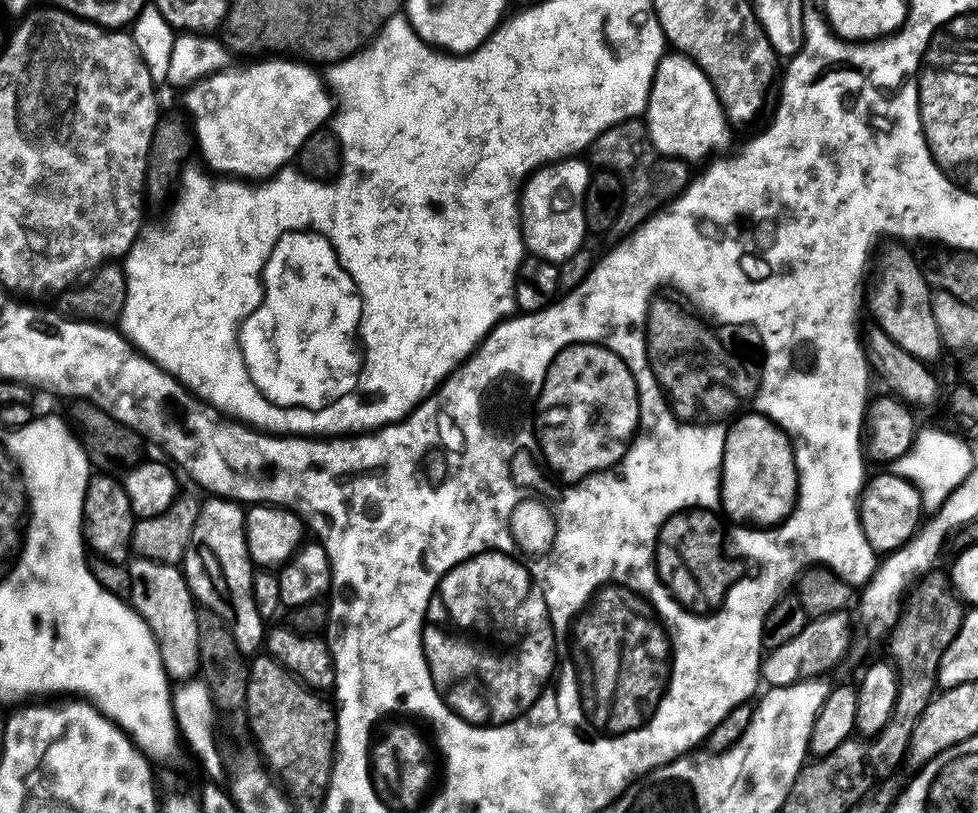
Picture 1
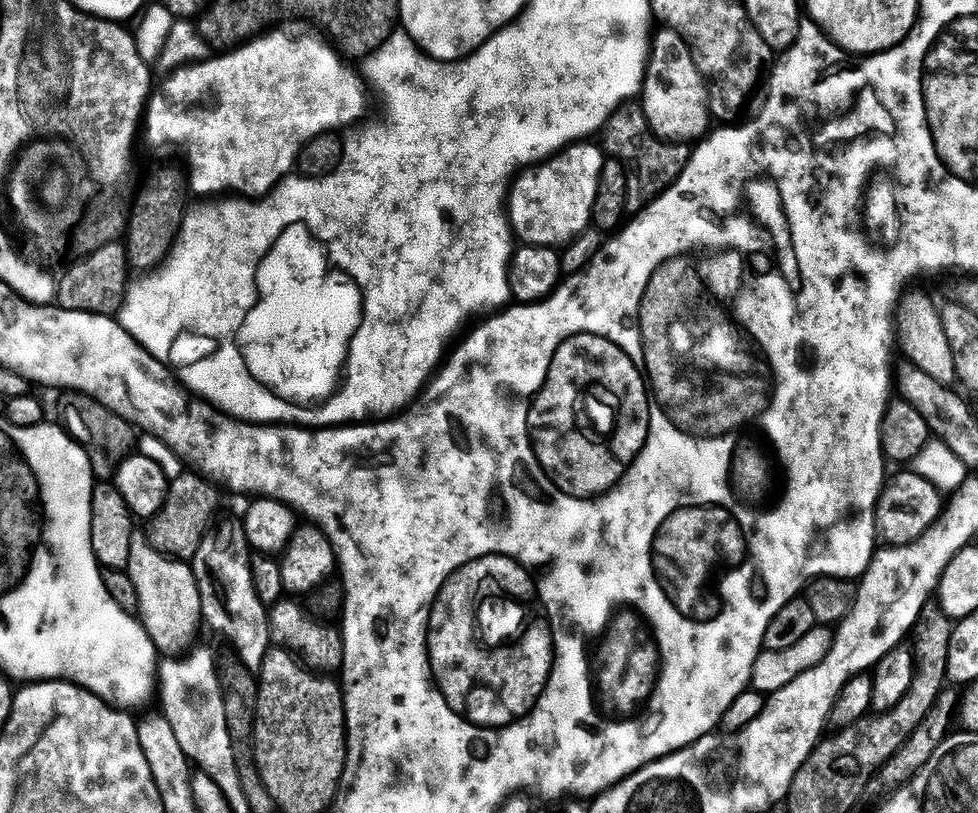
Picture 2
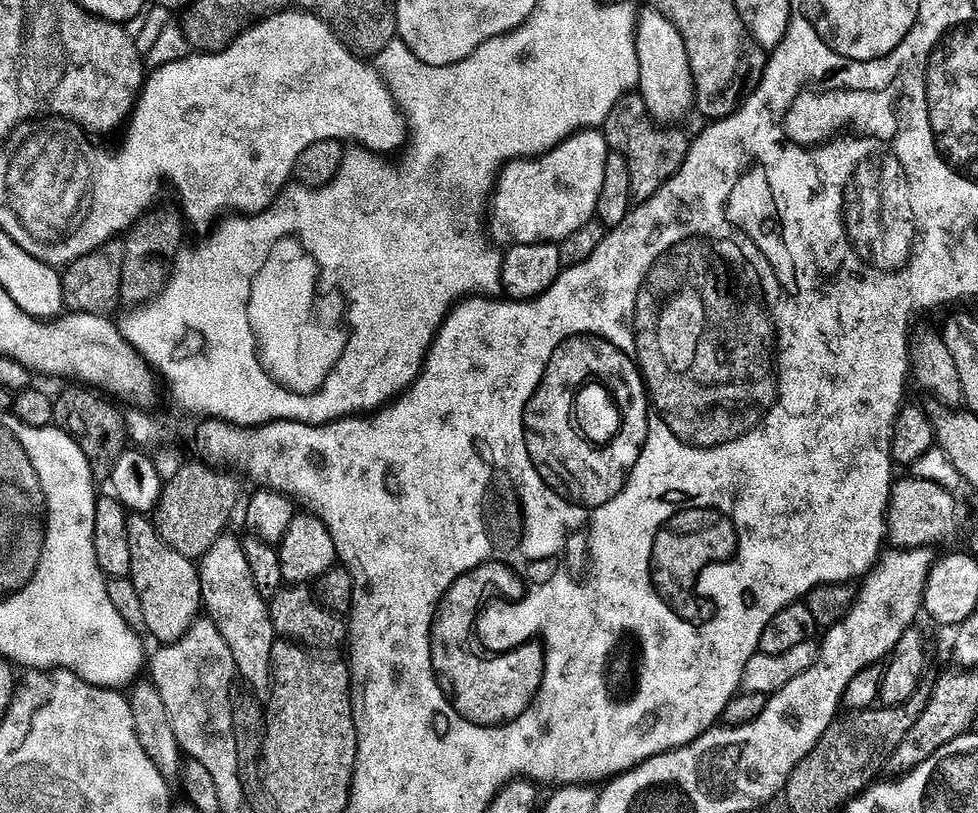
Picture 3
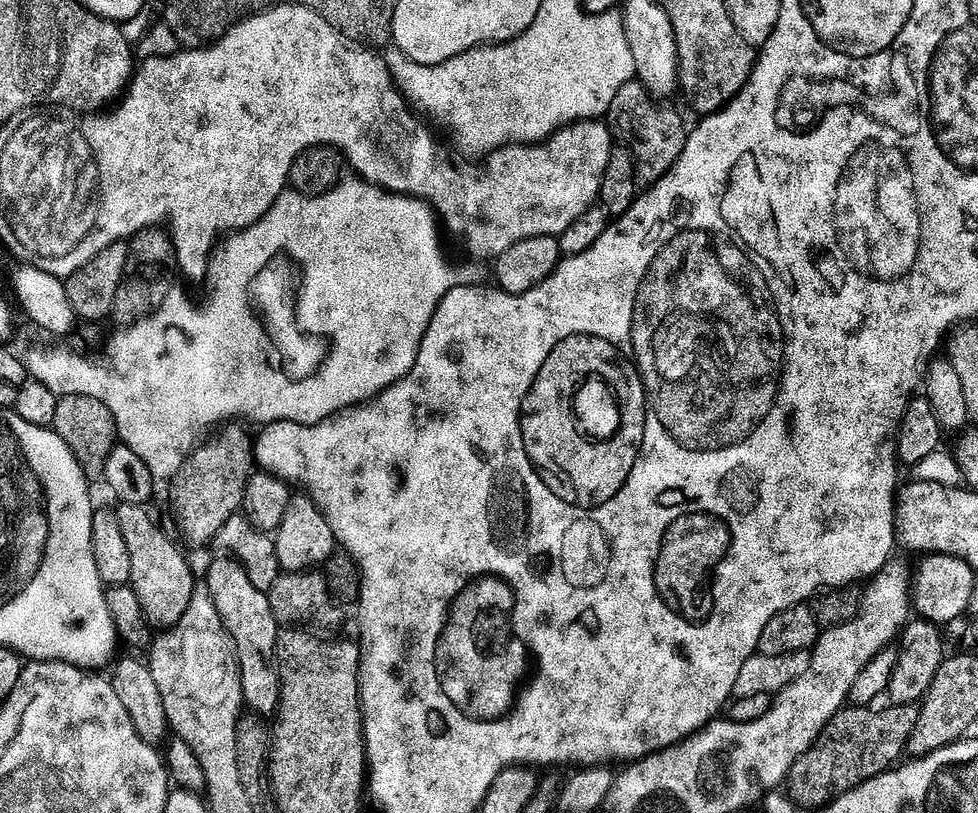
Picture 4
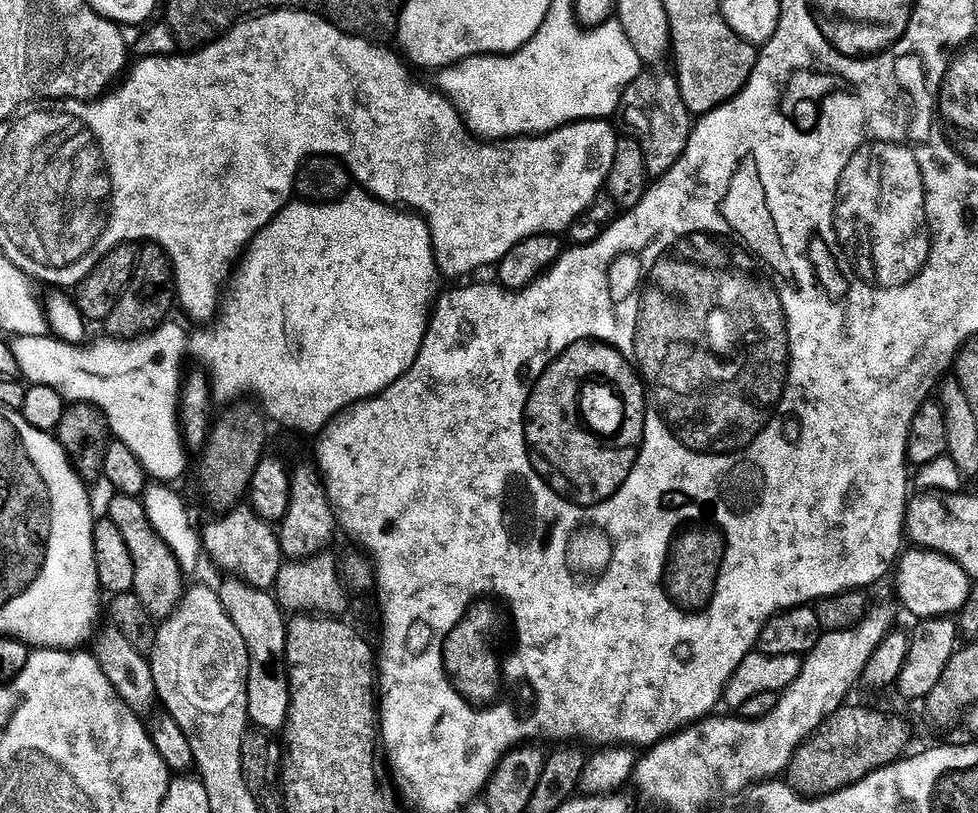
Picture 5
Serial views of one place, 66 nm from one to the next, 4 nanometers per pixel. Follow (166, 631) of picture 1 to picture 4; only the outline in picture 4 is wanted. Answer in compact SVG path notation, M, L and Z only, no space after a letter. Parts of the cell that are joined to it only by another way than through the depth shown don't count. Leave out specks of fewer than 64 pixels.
M123 504L115 509L122 526L122 539L126 542L126 550L130 550L130 587L141 603L142 614L153 630L172 630L186 614L190 602L194 598L198 581L192 577L192 568L188 560L168 541L167 536L152 521L147 507Z

